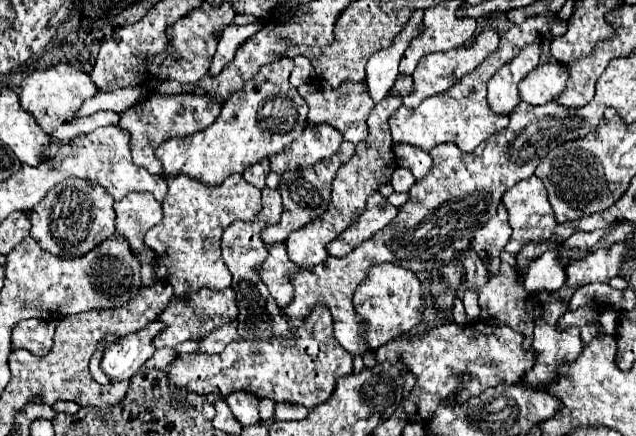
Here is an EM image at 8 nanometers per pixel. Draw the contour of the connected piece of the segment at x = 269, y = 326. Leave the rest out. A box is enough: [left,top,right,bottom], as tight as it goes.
[221,171,295,341]

